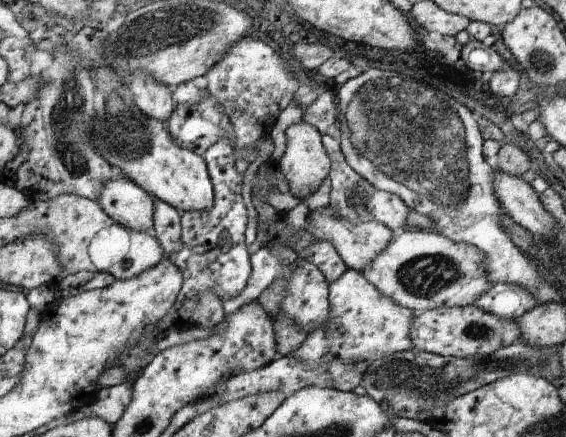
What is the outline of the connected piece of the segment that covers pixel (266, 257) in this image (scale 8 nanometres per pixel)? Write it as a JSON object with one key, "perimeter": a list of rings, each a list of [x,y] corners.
{"perimeter":[[[266,247],[253,253],[251,261],[253,262],[253,275],[250,277],[244,293],[226,303],[228,313],[236,313],[247,302],[258,300],[262,292],[266,291],[276,281],[276,277],[285,272],[284,261],[280,261],[278,257],[272,255],[270,249]]]}

